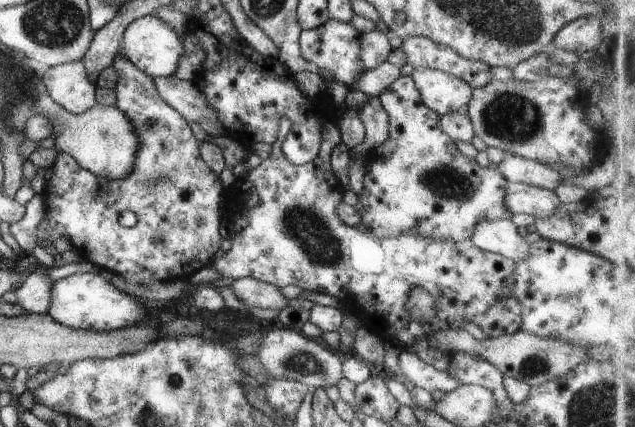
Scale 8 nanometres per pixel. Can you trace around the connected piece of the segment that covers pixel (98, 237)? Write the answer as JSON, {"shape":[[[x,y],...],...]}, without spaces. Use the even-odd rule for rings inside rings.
{"shape":[[[116,54],[111,66],[117,70],[118,76],[114,90],[115,106],[127,114],[139,138],[139,152],[133,171],[125,178],[98,180],[90,177],[73,156],[59,153],[50,167],[51,178],[45,182],[45,214],[37,229],[37,247],[47,246],[57,238],[66,238],[71,243],[73,255],[78,259],[89,261],[99,270],[109,270],[140,286],[157,281],[188,281],[198,270],[211,267],[215,253],[221,249],[219,228],[223,220],[220,204],[224,186],[219,175],[201,158],[201,142],[193,135],[189,123],[161,98],[153,77],[137,70],[123,54]],[[98,187],[103,190],[103,196],[97,196]],[[125,210],[131,210],[137,216],[134,227],[124,227],[119,223],[119,216]]]}

